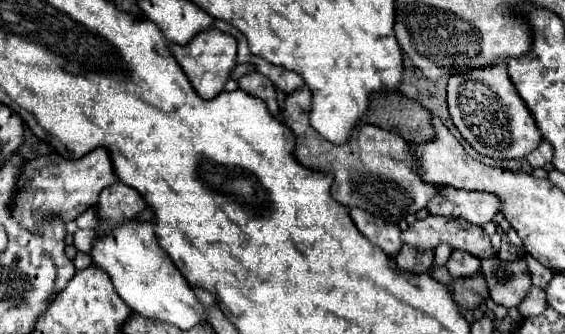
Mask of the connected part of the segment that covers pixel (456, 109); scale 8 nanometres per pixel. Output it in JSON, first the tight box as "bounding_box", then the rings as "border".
{"bounding_box":[447,61,541,159],"border":[[[493,61],[485,69],[471,69],[469,81],[461,75],[453,75],[447,81],[447,105],[453,125],[465,137],[465,141],[481,155],[493,159],[521,159],[541,141],[541,133],[527,109],[517,95],[505,61]]]}

